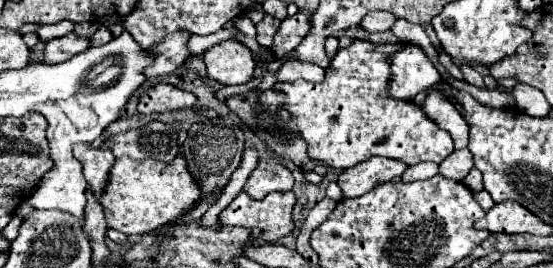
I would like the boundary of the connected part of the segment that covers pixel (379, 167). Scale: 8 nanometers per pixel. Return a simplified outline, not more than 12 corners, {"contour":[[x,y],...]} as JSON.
{"contour":[[373,157],[345,169],[337,185],[359,197],[399,179],[407,163]]}

